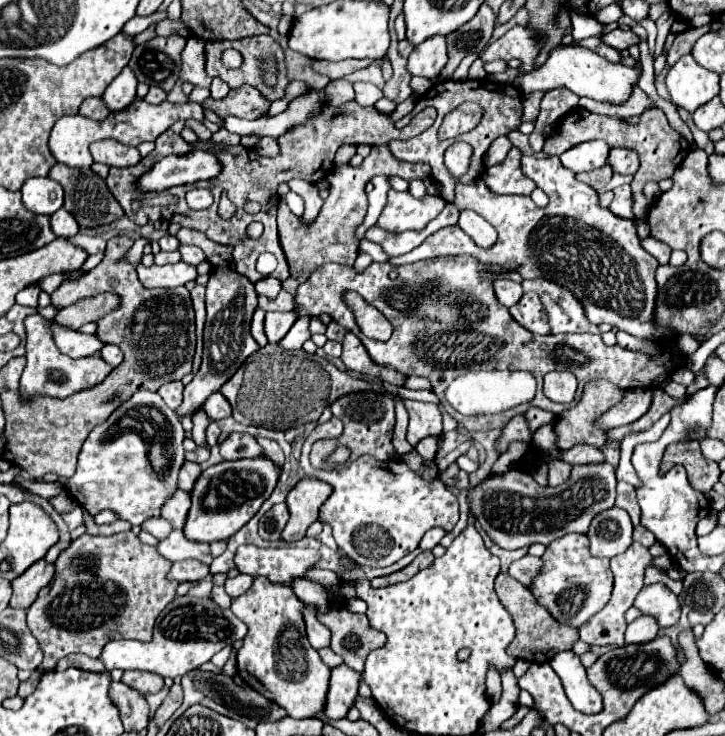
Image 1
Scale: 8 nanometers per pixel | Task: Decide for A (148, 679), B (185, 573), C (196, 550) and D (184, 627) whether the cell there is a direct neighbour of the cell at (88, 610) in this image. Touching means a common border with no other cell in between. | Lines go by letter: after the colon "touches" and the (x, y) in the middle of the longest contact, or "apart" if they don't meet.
A: apart
B: touches (169, 578)
C: touches (162, 556)
D: touches (135, 638)

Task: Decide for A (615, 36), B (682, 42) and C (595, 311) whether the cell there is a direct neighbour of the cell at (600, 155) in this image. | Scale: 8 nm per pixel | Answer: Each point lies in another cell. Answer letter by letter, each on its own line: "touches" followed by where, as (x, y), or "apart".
A: apart
B: apart
C: touches (566, 166)

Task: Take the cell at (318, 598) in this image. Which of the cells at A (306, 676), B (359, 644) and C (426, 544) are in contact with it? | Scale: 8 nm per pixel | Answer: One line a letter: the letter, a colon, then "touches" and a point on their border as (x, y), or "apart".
A: touches (298, 596)
B: touches (325, 608)
C: apart

